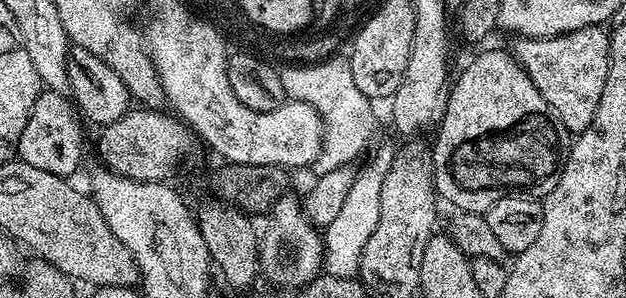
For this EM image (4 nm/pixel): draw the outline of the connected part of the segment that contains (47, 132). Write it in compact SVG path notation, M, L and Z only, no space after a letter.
M51 89L39 93L32 111L28 115L28 123L24 123L24 131L20 135L17 156L26 164L48 171L51 175L62 178L73 178L78 164L82 161L82 125L79 114L65 93L57 93Z

